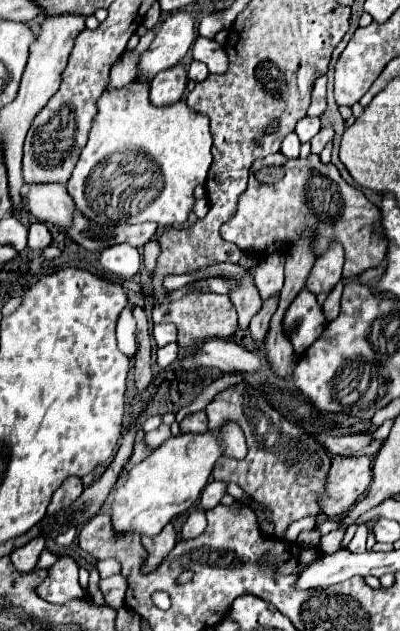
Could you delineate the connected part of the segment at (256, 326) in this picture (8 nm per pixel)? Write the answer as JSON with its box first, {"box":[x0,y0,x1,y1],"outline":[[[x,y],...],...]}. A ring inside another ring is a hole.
{"box":[249,297,279,345],"outline":[[[269,297],[267,301],[263,301],[263,307],[259,309],[259,313],[251,319],[249,323],[249,331],[253,335],[253,339],[257,341],[257,345],[263,345],[263,339],[267,335],[267,329],[269,329],[269,321],[277,309],[277,303],[279,299],[277,297]]]}

